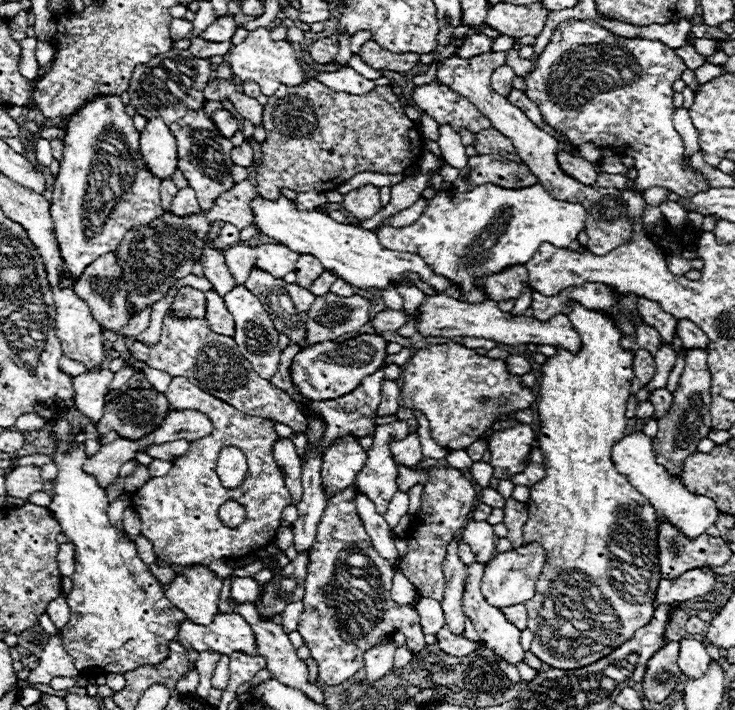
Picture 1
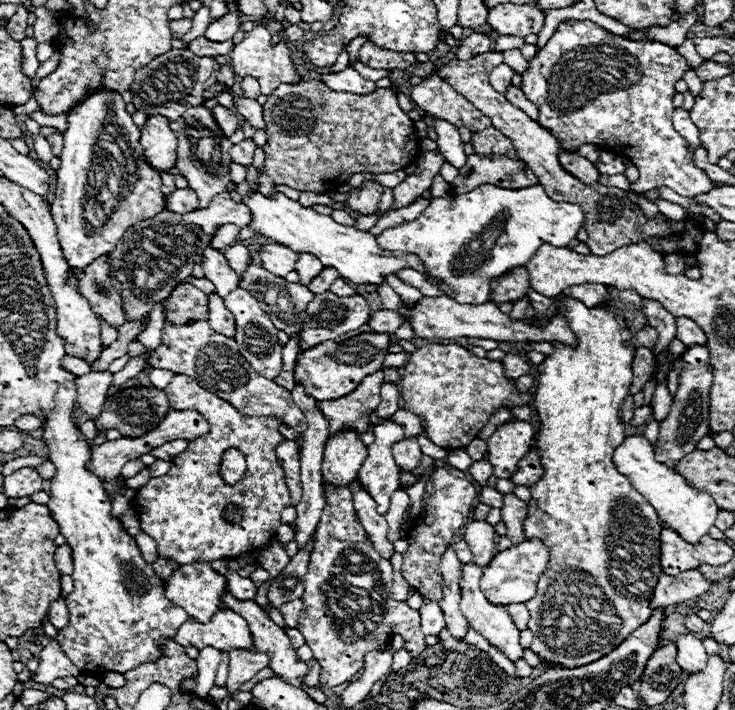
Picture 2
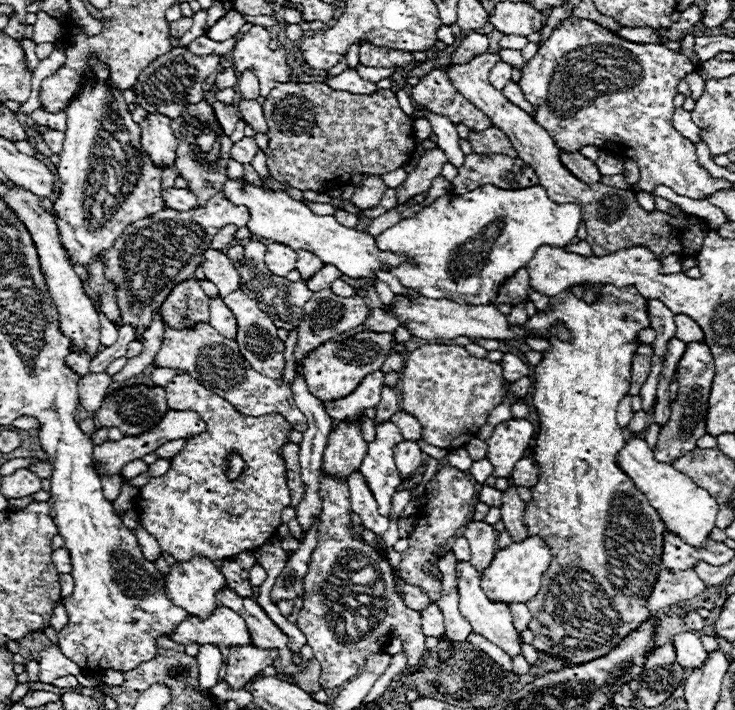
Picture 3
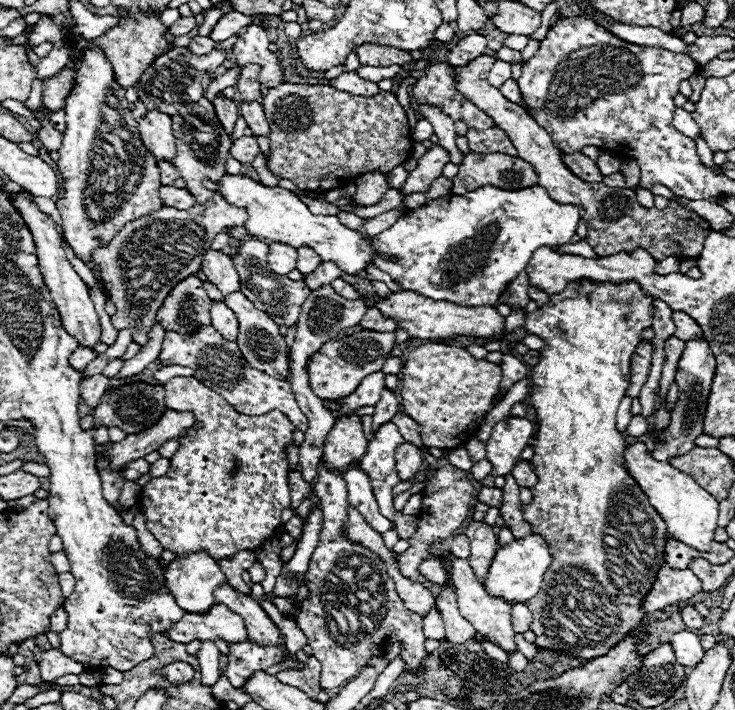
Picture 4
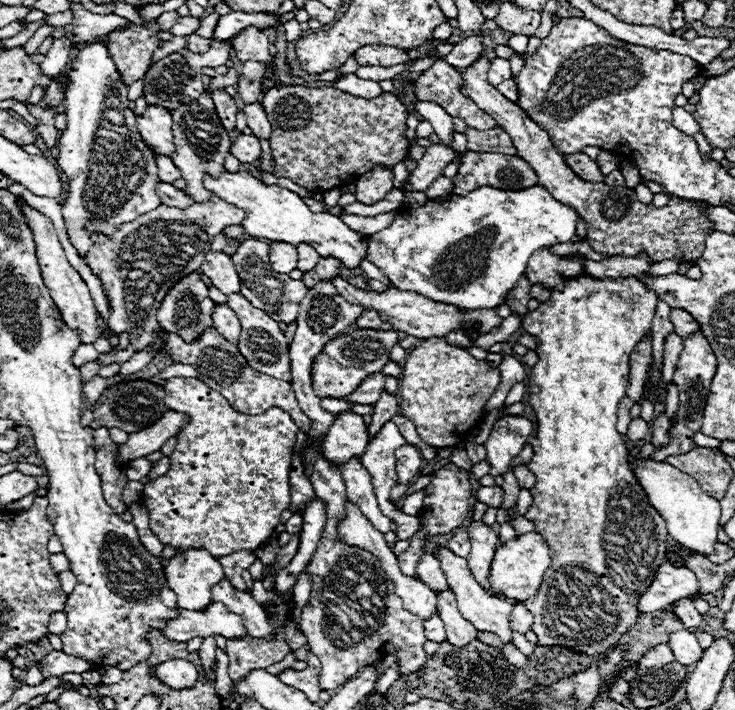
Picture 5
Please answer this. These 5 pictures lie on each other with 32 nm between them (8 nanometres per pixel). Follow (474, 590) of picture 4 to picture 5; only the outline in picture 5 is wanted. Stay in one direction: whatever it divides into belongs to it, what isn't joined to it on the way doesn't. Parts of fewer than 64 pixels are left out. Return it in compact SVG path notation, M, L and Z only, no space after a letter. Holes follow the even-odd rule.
M440 546L434 550L434 558L438 558L442 570L444 570L444 576L448 580L448 586L450 590L454 590L454 596L456 596L456 602L458 602L458 610L460 614L478 630L484 630L484 632L494 632L498 634L504 642L512 642L510 640L510 622L508 622L508 616L512 612L512 604L506 602L506 600L498 600L498 598L492 598L484 592L484 588L474 580L474 576L470 574L468 570L468 562L466 558L458 558L454 552L450 552L448 548Z

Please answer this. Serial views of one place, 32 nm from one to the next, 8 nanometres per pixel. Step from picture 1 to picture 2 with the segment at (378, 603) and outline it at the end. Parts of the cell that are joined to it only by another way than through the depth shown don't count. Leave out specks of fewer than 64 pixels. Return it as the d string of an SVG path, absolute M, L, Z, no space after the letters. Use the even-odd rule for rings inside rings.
M322 484L322 492L326 494L326 510L322 512L322 518L318 522L316 544L310 554L308 574L304 578L304 596L302 596L304 608L300 612L298 630L306 638L306 644L312 648L314 660L318 660L318 664L322 668L320 684L334 688L334 686L348 682L364 666L366 652L386 646L390 642L390 638L396 634L400 634L404 638L404 648L410 652L412 662L418 660L418 656L426 650L426 644L424 644L424 634L420 630L420 614L416 610L408 608L404 602L394 600L394 596L392 596L392 584L394 584L392 566L366 540L364 528L356 520L350 488ZM352 554L358 554L360 562L350 562Z

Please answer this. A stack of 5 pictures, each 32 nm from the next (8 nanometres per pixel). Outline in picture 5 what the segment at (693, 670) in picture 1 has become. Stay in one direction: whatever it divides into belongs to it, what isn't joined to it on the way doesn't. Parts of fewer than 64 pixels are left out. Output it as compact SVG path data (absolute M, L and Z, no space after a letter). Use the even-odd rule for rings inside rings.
M680 630L680 632L670 634L668 644L670 644L674 656L678 658L678 662L682 662L686 666L694 666L698 662L698 658L702 658L702 654L704 654L696 636L690 630Z

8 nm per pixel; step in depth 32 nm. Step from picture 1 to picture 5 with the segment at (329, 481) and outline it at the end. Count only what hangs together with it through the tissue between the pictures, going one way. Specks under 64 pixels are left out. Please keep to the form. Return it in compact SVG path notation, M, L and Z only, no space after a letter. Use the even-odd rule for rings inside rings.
M352 410L334 416L324 438L324 454L334 464L342 464L352 456L362 456L368 444L364 418Z

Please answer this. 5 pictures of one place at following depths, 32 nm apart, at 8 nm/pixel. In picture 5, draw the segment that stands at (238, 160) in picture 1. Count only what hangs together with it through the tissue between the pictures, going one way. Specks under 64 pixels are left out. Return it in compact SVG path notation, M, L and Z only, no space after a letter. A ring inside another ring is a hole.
M240 134L240 136L232 142L230 152L232 152L240 162L254 162L254 160L260 158L260 154L262 154L260 138L256 138L254 134L250 134L250 136Z

